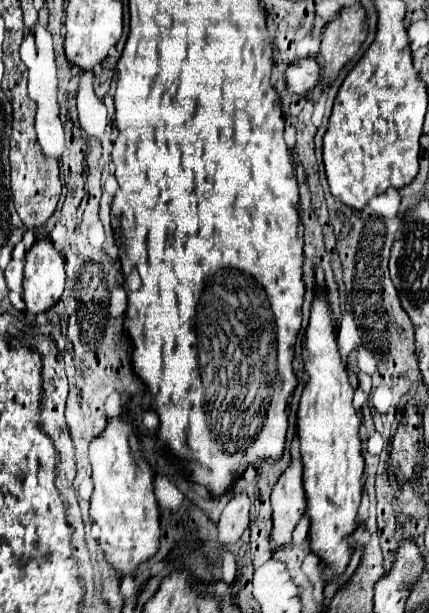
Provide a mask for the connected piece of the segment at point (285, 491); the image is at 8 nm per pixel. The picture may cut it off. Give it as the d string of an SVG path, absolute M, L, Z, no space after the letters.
M292 458L288 470L278 478L272 490L274 508L274 528L272 528L272 548L278 548L292 538L292 530L306 510L306 492L302 484L302 460Z

